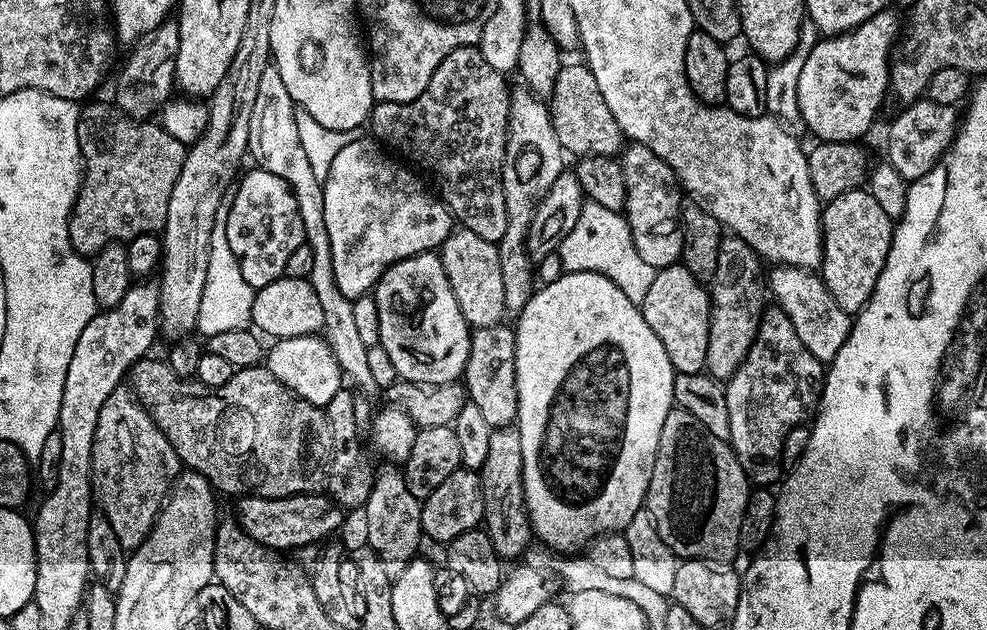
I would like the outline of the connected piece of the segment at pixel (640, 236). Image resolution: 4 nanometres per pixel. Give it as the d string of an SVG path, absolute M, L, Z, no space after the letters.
M632 142L618 156L622 178L626 182L626 217L634 246L643 261L657 270L677 263L684 255L684 230L682 227L682 185L674 170L650 146Z

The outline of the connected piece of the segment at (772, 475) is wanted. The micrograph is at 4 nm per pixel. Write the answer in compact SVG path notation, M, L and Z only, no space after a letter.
M765 307L757 336L745 360L738 366L736 373L726 381L726 406L730 410L730 443L742 470L753 485L772 486L775 485L776 479L781 479L780 468L782 469L784 459L786 434L801 427L817 411L825 375L825 365L818 358L814 358L814 354L810 354L806 346L802 346L802 338L798 338L794 322L786 318L780 307Z

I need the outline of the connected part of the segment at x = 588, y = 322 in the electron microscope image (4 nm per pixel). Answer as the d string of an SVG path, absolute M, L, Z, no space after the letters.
M564 272L556 282L549 284L540 284L535 289L530 298L530 302L526 302L526 306L515 317L514 327L516 329L516 389L518 390L518 414L516 415L516 424L520 430L522 438L522 482L524 483L524 504L528 508L528 521L532 523L532 530L537 541L541 540L548 548L553 548L556 552L568 552L564 554L576 554L580 547L583 549L585 545L596 539L598 536L605 534L616 534L624 530L638 512L645 507L648 499L648 487L650 486L650 474L654 466L654 458L658 450L658 438L662 434L662 422L666 422L666 414L672 411L674 401L674 382L678 375L673 368L670 358L666 354L666 346L662 346L662 342L658 342L658 334L654 334L654 330L650 330L650 326L646 322L641 305L635 304L626 298L622 290L619 289L613 281L608 277L604 277L601 273L596 272Z

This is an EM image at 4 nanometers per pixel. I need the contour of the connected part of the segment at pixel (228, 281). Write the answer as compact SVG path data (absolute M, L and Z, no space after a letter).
M222 206L215 218L214 230L210 238L210 258L206 270L206 286L202 286L202 306L198 310L195 331L201 332L204 338L214 334L226 334L226 330L247 328L252 323L251 307L254 305L255 291L242 278L242 270L238 267L237 258L230 250L230 242L226 239L225 220L228 217L227 207Z

